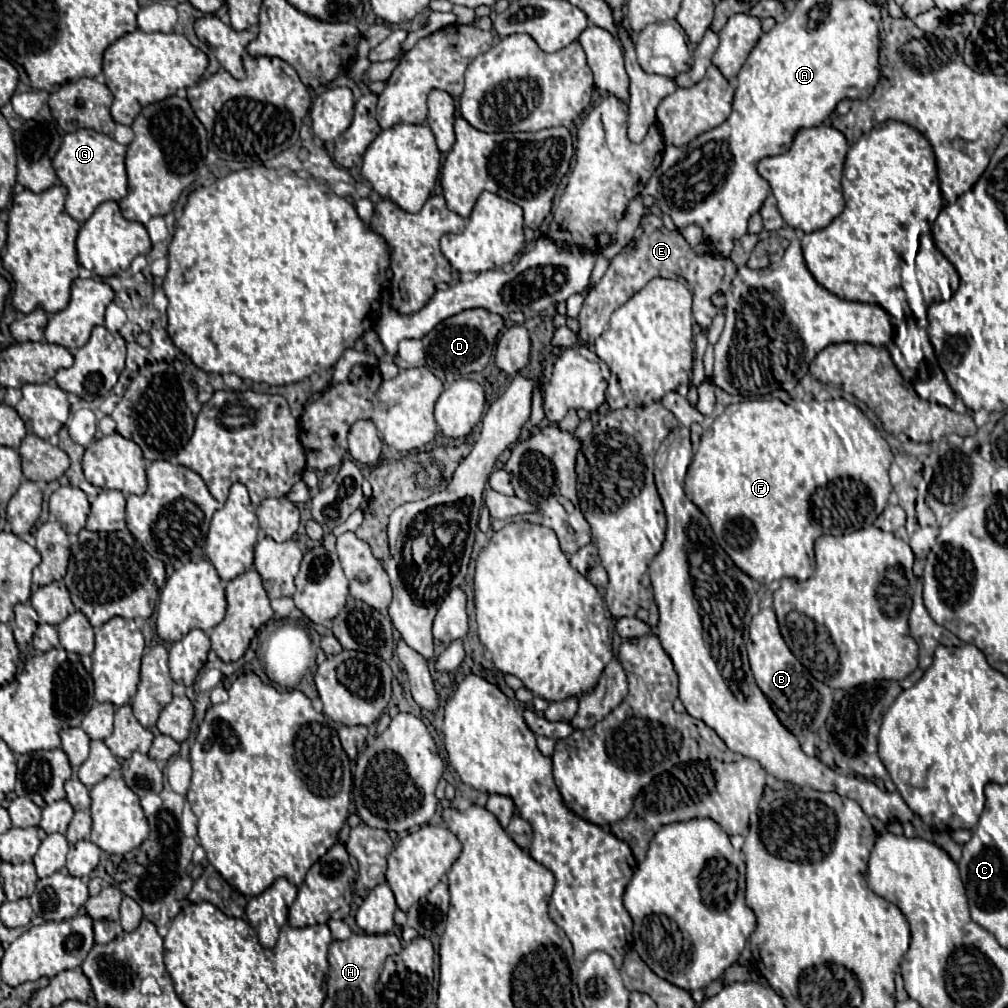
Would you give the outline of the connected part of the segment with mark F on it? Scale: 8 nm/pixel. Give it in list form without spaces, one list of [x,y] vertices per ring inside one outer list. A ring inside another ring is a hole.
[[[809,374],[798,382],[796,389],[798,401],[810,401],[810,403],[806,403],[806,407],[802,411],[792,407],[794,404],[790,404],[790,398],[788,398],[789,403],[785,403],[779,397],[775,398],[772,393],[768,393],[764,397],[756,398],[756,401],[742,401],[738,405],[732,405],[720,417],[716,417],[714,423],[702,433],[700,447],[694,455],[694,461],[688,469],[686,483],[684,483],[684,491],[686,491],[688,499],[694,501],[698,505],[698,509],[708,517],[712,531],[718,539],[718,545],[730,555],[730,559],[736,563],[736,567],[740,567],[746,575],[750,575],[760,585],[770,585],[772,581],[780,581],[782,577],[792,577],[798,581],[812,577],[814,575],[814,541],[820,535],[844,535],[844,533],[852,533],[852,531],[858,531],[864,527],[872,527],[874,521],[878,519],[878,515],[888,505],[888,495],[892,491],[892,485],[888,479],[892,451],[890,451],[890,445],[886,443],[886,439],[874,427],[874,423],[856,405],[848,403],[842,397],[840,388],[824,384]]]

